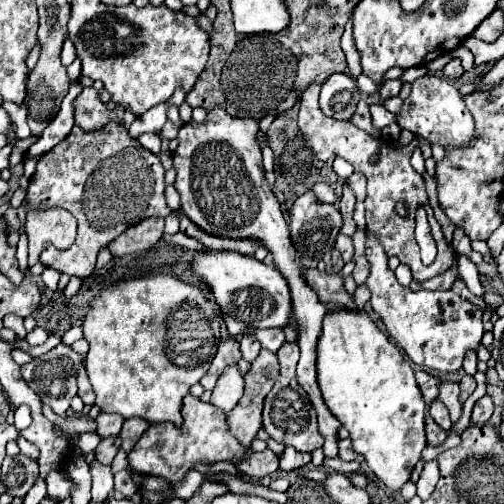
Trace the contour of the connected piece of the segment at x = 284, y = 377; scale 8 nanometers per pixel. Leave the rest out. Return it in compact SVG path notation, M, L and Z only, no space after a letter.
M285 343L277 351L277 357L279 357L279 365L281 365L281 375L275 381L275 385L269 391L269 395L265 397L263 427L269 433L269 437L273 437L275 441L279 441L283 445L291 445L297 451L311 453L313 449L323 445L323 437L317 431L315 409L313 409L307 393L303 391L303 387L297 383L297 377L295 377L295 367L297 367L297 361L299 361L299 347L297 347L297 343Z

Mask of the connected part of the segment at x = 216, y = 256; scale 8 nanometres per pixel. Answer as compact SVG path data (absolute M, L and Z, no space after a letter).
M197 251L189 269L209 287L219 303L223 321L231 337L239 333L253 333L255 329L265 327L283 327L291 315L291 295L285 277L275 269L257 261L255 257L241 255L237 251Z

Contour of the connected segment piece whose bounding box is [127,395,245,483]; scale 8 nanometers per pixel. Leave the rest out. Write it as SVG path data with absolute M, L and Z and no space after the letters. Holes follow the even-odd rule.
M187 395L183 399L183 425L173 427L171 423L159 423L151 425L135 445L135 449L129 453L129 465L137 473L157 475L171 483L179 483L185 479L187 471L195 467L195 463L203 463L207 467L229 461L233 465L239 465L245 457L245 447L235 441L231 431L227 429L227 419L221 409L215 409L211 403L203 403L199 397ZM167 465L167 471L165 471Z

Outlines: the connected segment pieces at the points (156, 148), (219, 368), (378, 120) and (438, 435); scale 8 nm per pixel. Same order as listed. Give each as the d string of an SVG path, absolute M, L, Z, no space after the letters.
M143 133L139 137L139 141L151 151L151 153L159 153L161 151L161 139L155 133Z
M237 339L225 341L225 343L217 349L217 355L213 357L207 375L201 379L201 385L203 385L207 391L211 391L211 389L215 387L219 375L223 373L223 369L227 369L227 367L231 367L231 365L237 365L239 359L241 359L239 341L237 341Z
M371 105L370 113L374 127L379 130L396 122L397 119L397 115L386 110L383 105Z
M427 415L425 419L425 433L427 433L427 443L431 447L439 447L445 443L447 439L447 431L443 431L439 425L435 425L435 421L431 421L431 417Z

